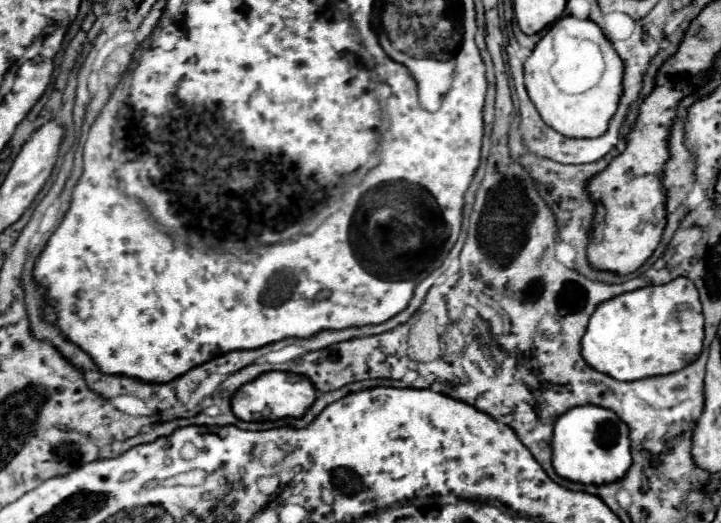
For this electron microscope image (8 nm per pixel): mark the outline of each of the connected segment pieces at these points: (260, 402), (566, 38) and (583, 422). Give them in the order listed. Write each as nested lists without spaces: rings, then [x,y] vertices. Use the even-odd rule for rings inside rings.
[[[271,371],[271,373],[263,373],[263,377],[257,377],[255,381],[243,385],[235,393],[231,409],[241,421],[277,421],[277,419],[285,419],[285,417],[301,419],[309,411],[309,407],[315,403],[315,397],[317,397],[317,389],[315,389],[315,385],[311,385],[311,381],[307,377],[295,375],[295,373]]]
[[[573,15],[557,19],[535,45],[533,53],[525,59],[523,67],[529,99],[549,127],[565,137],[599,137],[605,133],[623,93],[623,61],[615,53],[609,39],[601,33],[597,23],[591,19],[577,19]],[[565,55],[575,61],[567,65],[571,77],[565,77],[557,67],[557,57]],[[583,57],[591,57],[591,63],[583,63]]]
[[[595,405],[573,407],[563,413],[555,421],[551,449],[557,475],[583,485],[605,485],[621,481],[631,467],[627,425],[623,425],[623,421],[619,421],[613,411]]]

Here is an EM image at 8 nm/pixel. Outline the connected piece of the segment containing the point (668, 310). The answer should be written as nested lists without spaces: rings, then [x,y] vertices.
[[[677,277],[665,285],[649,285],[637,291],[623,293],[619,297],[613,297],[611,301],[605,301],[595,309],[595,313],[589,319],[587,333],[581,339],[581,353],[583,359],[597,371],[617,379],[617,381],[639,381],[647,377],[657,375],[669,375],[685,369],[691,365],[703,349],[703,337],[705,337],[705,319],[701,311],[699,291],[687,277]]]

